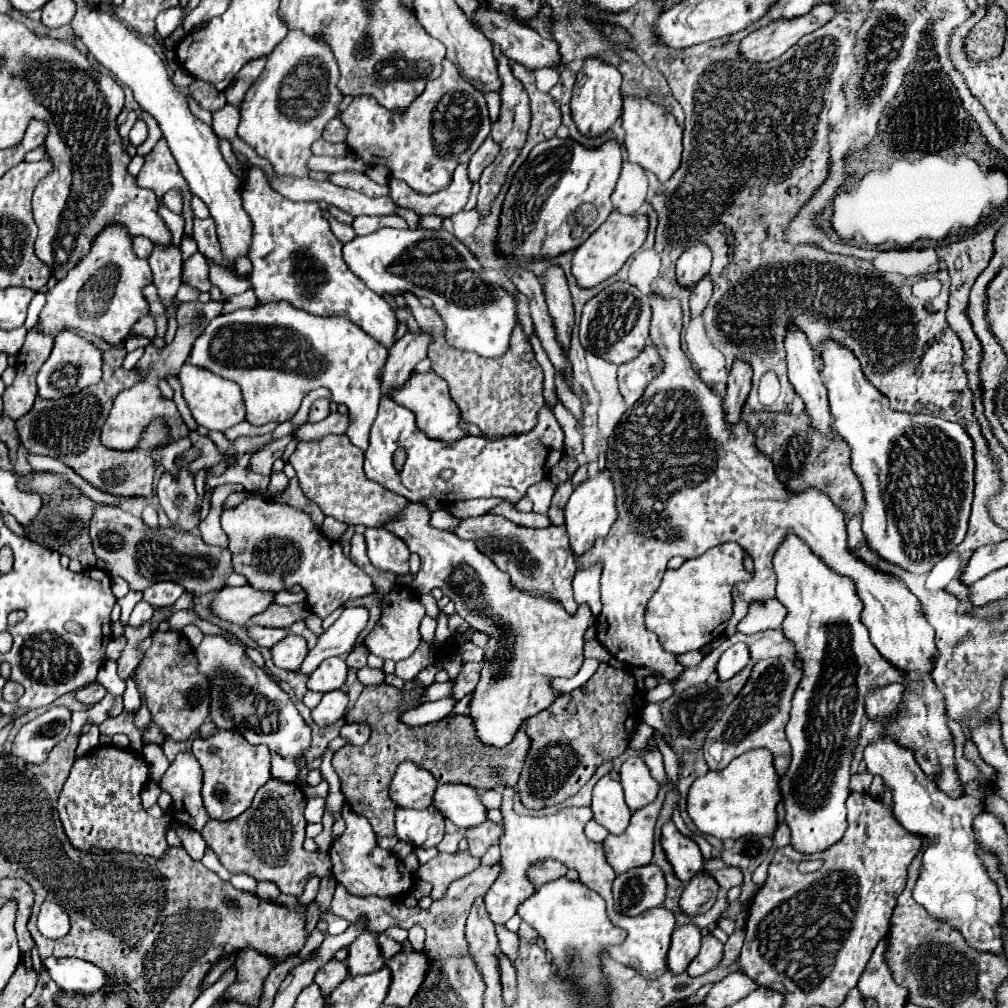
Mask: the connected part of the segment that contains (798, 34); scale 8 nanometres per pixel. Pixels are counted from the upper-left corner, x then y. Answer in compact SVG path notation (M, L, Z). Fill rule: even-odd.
M815 5L809 13L797 17L797 19L779 19L769 23L767 27L761 27L753 33L749 33L741 41L739 59L749 63L767 63L771 59L781 57L789 47L793 47L803 35L823 27L827 19L835 15L837 5Z

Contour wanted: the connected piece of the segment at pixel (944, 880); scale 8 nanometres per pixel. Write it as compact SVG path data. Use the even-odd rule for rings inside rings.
M881 735L865 747L863 755L867 771L879 775L883 785L893 793L893 813L895 819L913 835L927 843L923 853L923 871L915 885L913 897L923 905L933 917L951 923L965 941L983 953L1003 953L1003 939L999 919L1001 895L995 881L989 877L987 867L975 853L975 835L971 821L981 813L983 805L963 797L951 799L941 793L933 781L919 769L911 751L899 747L891 735Z

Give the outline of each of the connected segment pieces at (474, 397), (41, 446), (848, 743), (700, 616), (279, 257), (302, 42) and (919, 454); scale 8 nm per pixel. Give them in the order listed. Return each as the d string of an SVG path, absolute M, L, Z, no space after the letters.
M405 295L405 301L419 323L419 327L431 335L427 357L431 359L433 371L447 381L449 395L457 403L463 421L477 425L485 435L521 435L537 425L537 413L543 407L543 371L535 361L529 337L517 323L511 333L511 343L505 355L499 359L485 359L461 349L451 347L445 341L445 323L435 309L427 309L419 303L415 295Z
M113 347L103 353L103 377L97 385L91 385L71 397L63 397L57 401L45 401L37 397L31 411L19 419L17 433L19 433L19 441L29 453L47 455L63 461L79 477L83 477L87 483L91 483L99 491L121 495L121 497L151 499L153 475L155 475L151 447L167 437L167 427L163 427L159 419L151 423L143 435L141 447L133 451L113 451L103 447L99 441L101 425L105 423L105 417L109 415L117 393L121 393L123 389L131 387L141 379L137 371L121 369L125 355L127 351L123 347Z
M789 535L773 557L777 573L777 599L785 605L787 617L783 621L783 633L793 643L801 661L803 679L795 689L789 723L785 727L787 739L793 747L791 765L781 775L779 787L785 803L785 823L791 829L791 847L799 853L819 853L835 845L845 829L845 799L849 795L853 747L861 733L861 721L865 719L865 697L873 687L883 687L891 681L903 683L903 671L887 663L869 641L869 631L861 623L861 601L855 593L855 585L849 579L833 573L799 537Z
M721 543L713 549L709 549L707 553L703 553L697 559L689 559L685 561L679 569L671 571L667 569L663 575L663 581L659 585L659 589L653 593L653 597L647 603L647 613L645 613L645 627L651 629L653 633L657 633L659 643L665 651L669 653L687 653L687 651L697 651L703 645L711 643L715 637L721 637L725 633L727 621L731 617L733 605L731 605L731 589L737 581L749 581L751 573L747 573L745 565L743 565L743 549L735 543Z
M259 167L249 169L249 177L243 183L241 197L243 197L243 209L247 211L253 223L251 247L249 247L247 257L253 265L249 277L253 283L257 305L287 301L293 307L301 307L303 311L311 315L343 315L389 349L393 345L397 317L391 305L383 297L373 293L355 273L349 271L349 267L343 261L343 253L341 253L343 243L337 241L337 237L331 233L329 221L325 219L325 213L321 211L319 203L295 203L295 201L285 199L283 195L279 195L277 191L269 187L267 177L263 175Z
M289 31L287 37L273 49L273 53L267 57L267 65L259 79L249 87L245 93L239 113L241 113L241 123L237 129L237 135L249 143L259 157L265 157L277 173L283 175L293 175L293 177L307 177L307 159L311 157L311 143L317 141L329 123L337 115L337 107L343 99L343 95L337 89L337 79L339 79L339 69L335 63L335 57L331 49L313 37L307 37L303 31Z
M797 327L787 329L785 339L787 349L787 369L789 369L789 381L795 389L795 393L803 399L805 411L811 419L811 427L825 435L833 435L835 431L847 441L851 447L851 467L861 481L863 497L865 497L865 509L861 513L861 529L867 539L869 549L879 555L883 561L893 563L909 573L921 575L935 567L937 561L941 561L945 555L949 555L965 537L967 533L967 521L971 513L971 499L973 499L973 443L965 429L959 423L945 421L941 417L931 415L911 415L911 413L899 413L889 407L889 399L883 397L861 373L859 361L855 355L833 343L827 341L823 345L823 371L819 371L813 349L807 343L805 333L801 333Z

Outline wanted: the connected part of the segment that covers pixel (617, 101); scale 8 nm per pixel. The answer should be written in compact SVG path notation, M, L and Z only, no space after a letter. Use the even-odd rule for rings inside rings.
M585 59L583 67L577 73L573 97L571 97L571 117L577 125L577 129L585 137L601 137L605 135L615 121L621 117L621 73L599 59Z

